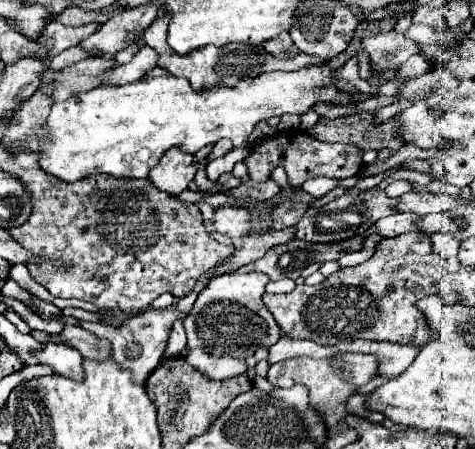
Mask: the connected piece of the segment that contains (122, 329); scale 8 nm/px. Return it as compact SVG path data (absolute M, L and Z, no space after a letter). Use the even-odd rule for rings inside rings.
M146 309L146 311L136 313L134 317L130 317L120 327L106 325L106 323L88 323L88 321L84 321L80 325L84 329L92 331L96 337L108 339L112 343L112 357L114 357L114 361L118 361L120 367L124 367L124 369L128 369L132 373L134 383L146 383L150 373L160 365L162 353L164 353L168 337L170 337L172 323L176 319L178 319L176 309Z

